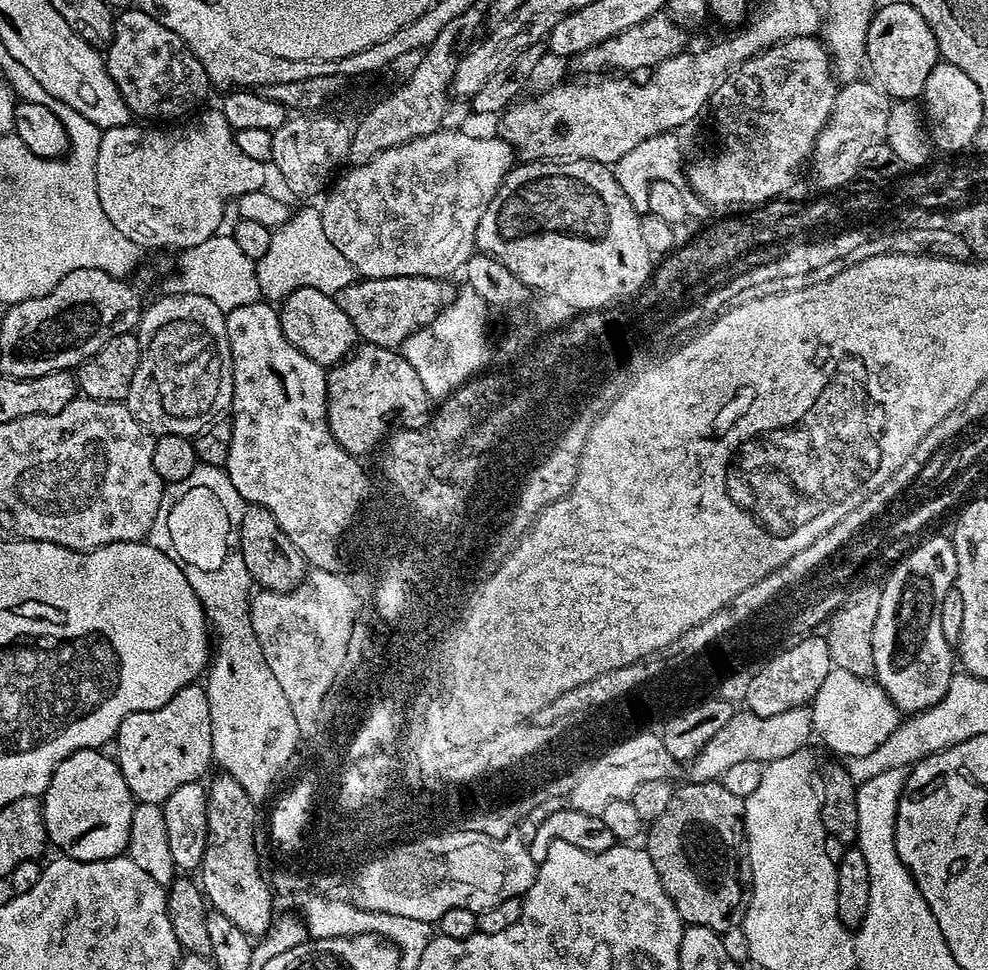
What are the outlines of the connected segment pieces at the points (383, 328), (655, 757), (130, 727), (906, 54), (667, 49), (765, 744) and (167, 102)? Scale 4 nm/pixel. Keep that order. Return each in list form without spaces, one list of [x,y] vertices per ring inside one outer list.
[[[435,276],[398,278],[357,278],[334,296],[336,305],[350,318],[357,337],[364,344],[399,349],[415,331],[434,322],[434,318],[456,297],[457,287]]]
[[[642,736],[639,740],[624,744],[623,748],[609,753],[604,760],[596,764],[592,771],[579,782],[579,785],[570,791],[571,807],[578,809],[582,814],[600,816],[610,802],[631,800],[634,790],[642,786],[642,782],[655,780],[672,780],[677,774],[678,767],[669,760],[669,753],[662,743],[653,736]]]
[[[190,683],[158,710],[130,714],[121,722],[115,744],[114,759],[133,797],[141,804],[163,805],[178,786],[200,780],[208,764],[210,768],[213,763],[212,723],[205,685]]]
[[[910,3],[904,4],[884,4],[873,11],[872,21],[868,27],[868,54],[867,63],[870,65],[870,72],[874,77],[875,83],[880,86],[891,97],[893,101],[916,100],[923,97],[926,80],[930,78],[930,72],[934,70],[936,64],[941,59],[940,46],[936,41],[934,30],[918,14],[918,10]]]
[[[661,14],[646,18],[646,22],[638,22],[638,26],[630,26],[622,34],[614,38],[606,38],[606,42],[598,42],[575,57],[574,64],[584,74],[636,74],[639,68],[651,70],[657,64],[666,62],[671,56],[685,51],[689,33],[681,28],[671,16]]]
[[[807,707],[786,710],[786,714],[770,714],[770,718],[762,718],[758,714],[747,710],[733,711],[730,722],[726,722],[726,724],[718,730],[718,733],[714,734],[709,742],[706,742],[706,746],[702,751],[690,762],[690,768],[692,768],[690,780],[691,782],[717,781],[720,776],[726,772],[727,768],[734,766],[735,763],[754,760],[765,764],[770,760],[786,757],[788,754],[801,751],[807,745],[805,743],[809,736],[811,738],[813,732],[812,713]]]
[[[125,8],[121,16],[119,13],[115,17],[112,40],[106,46],[106,59],[110,78],[114,78],[129,113],[133,117],[145,116],[148,122],[176,122],[195,113],[210,89],[202,62],[198,62],[182,38],[166,30],[162,22],[154,22],[150,14],[137,8]]]

